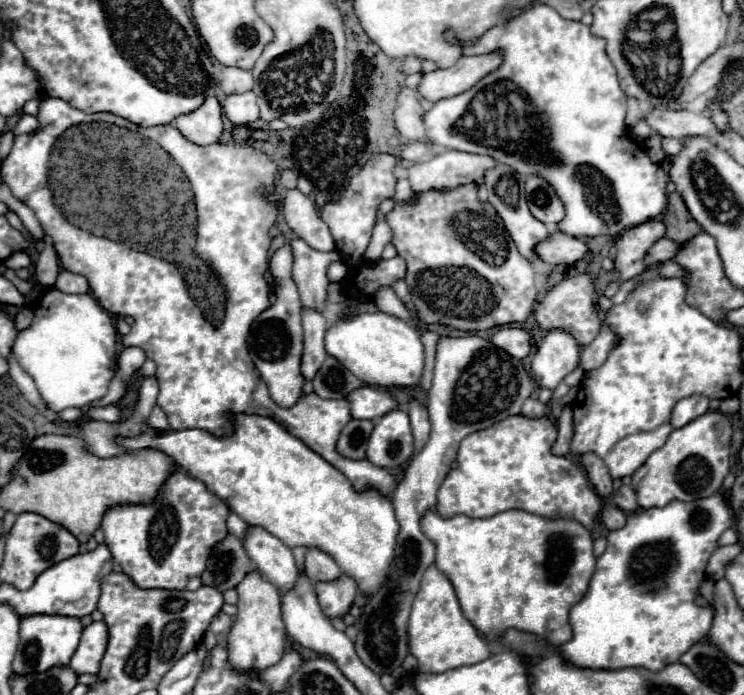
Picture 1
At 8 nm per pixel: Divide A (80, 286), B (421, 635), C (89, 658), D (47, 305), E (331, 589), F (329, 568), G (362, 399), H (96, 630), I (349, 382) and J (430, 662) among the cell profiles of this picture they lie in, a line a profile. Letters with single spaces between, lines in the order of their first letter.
A
B J
C H
D
E
F
G
I

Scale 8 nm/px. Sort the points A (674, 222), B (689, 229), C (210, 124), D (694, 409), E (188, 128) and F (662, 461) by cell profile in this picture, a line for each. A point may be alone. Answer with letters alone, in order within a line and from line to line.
A B
C E
D
F

